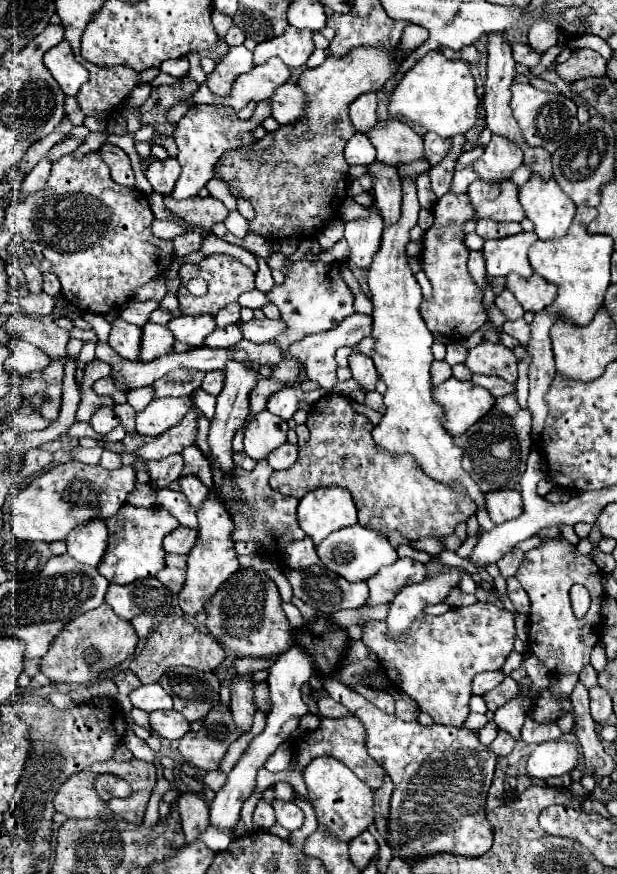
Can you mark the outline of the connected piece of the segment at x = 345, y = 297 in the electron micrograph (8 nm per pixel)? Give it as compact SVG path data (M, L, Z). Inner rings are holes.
M310 255L306 261L294 263L294 267L286 273L286 281L282 285L274 287L268 293L268 299L274 305L278 305L278 309L282 311L282 321L286 321L286 325L288 325L288 333L284 333L284 337L278 337L274 341L282 349L286 349L292 341L302 339L304 335L328 331L328 329L340 325L340 321L344 321L344 317L354 313L354 307L352 307L354 299L352 299L350 289L346 287L346 283L342 281L342 277L338 273L338 265L336 263L322 265L322 263L318 263L316 255Z

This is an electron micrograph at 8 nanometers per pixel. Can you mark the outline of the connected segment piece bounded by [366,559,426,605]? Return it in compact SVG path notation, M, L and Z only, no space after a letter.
M398 559L394 565L380 569L374 577L366 581L370 587L368 605L390 603L404 585L422 581L424 577L426 577L426 567L422 563L414 559Z

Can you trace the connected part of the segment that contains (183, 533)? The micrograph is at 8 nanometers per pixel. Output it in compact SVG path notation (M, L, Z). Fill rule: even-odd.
M178 527L172 533L164 537L164 551L166 553L176 553L176 555L188 555L188 551L194 547L196 541L196 531L188 527Z

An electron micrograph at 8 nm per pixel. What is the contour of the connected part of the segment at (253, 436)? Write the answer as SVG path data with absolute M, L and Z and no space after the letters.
M270 411L260 413L252 425L244 431L244 453L254 461L264 461L270 451L286 443L288 425L284 419L272 415Z

